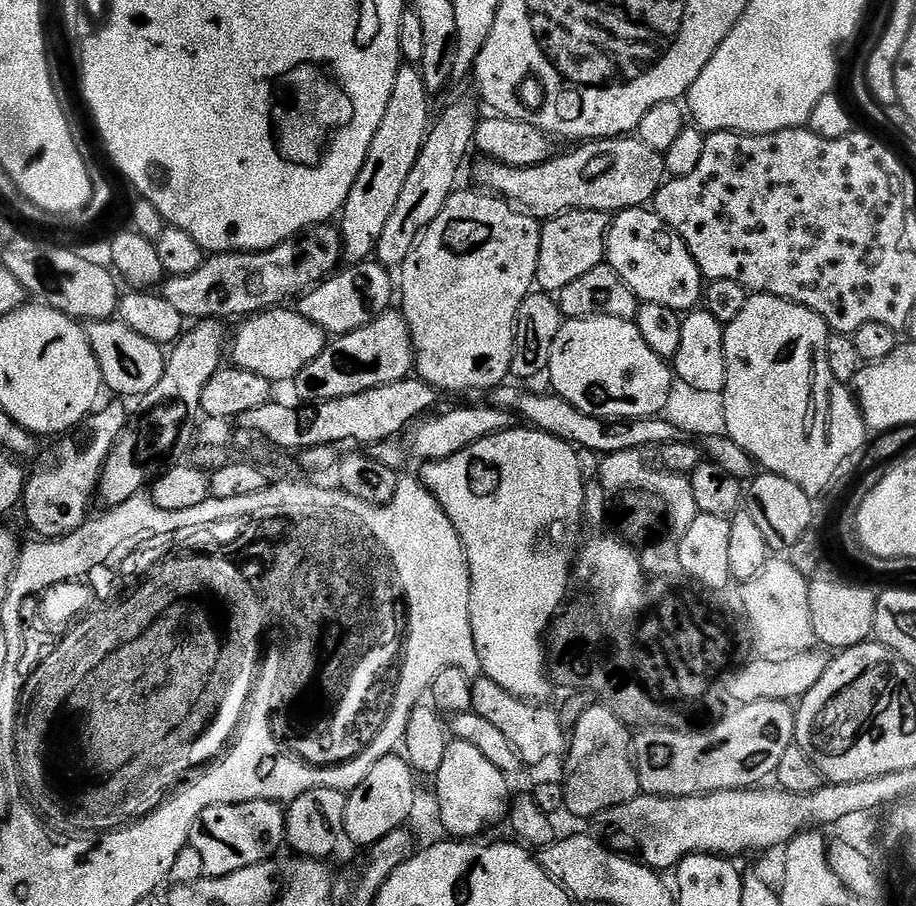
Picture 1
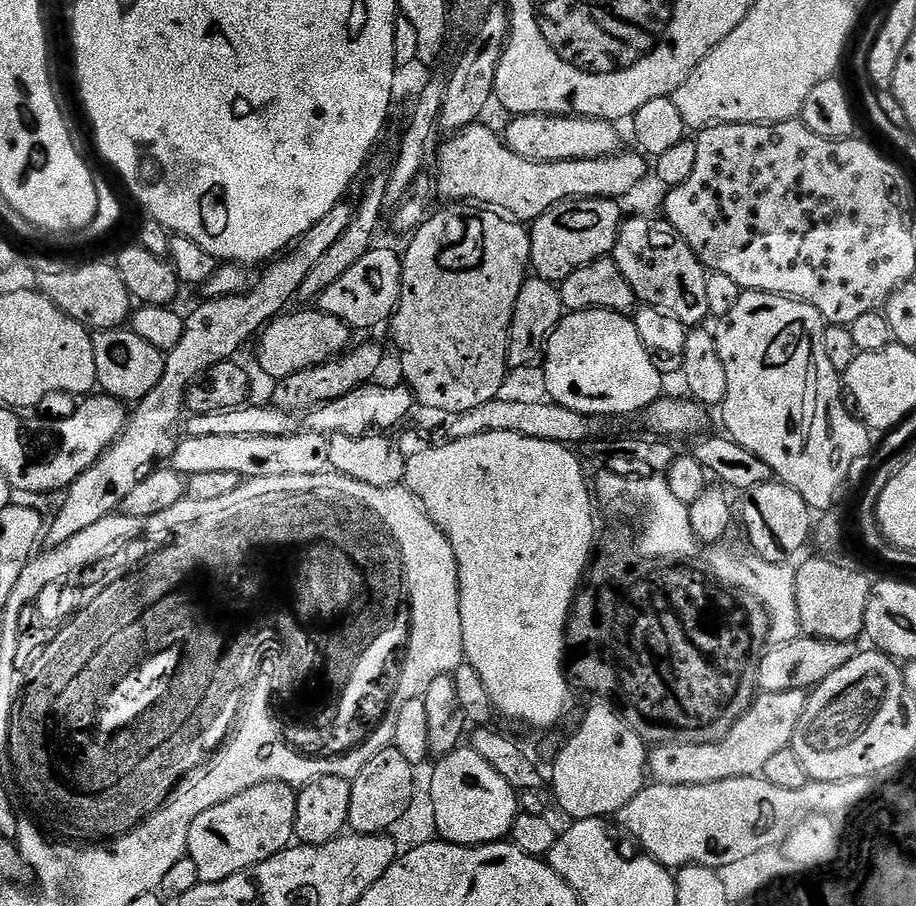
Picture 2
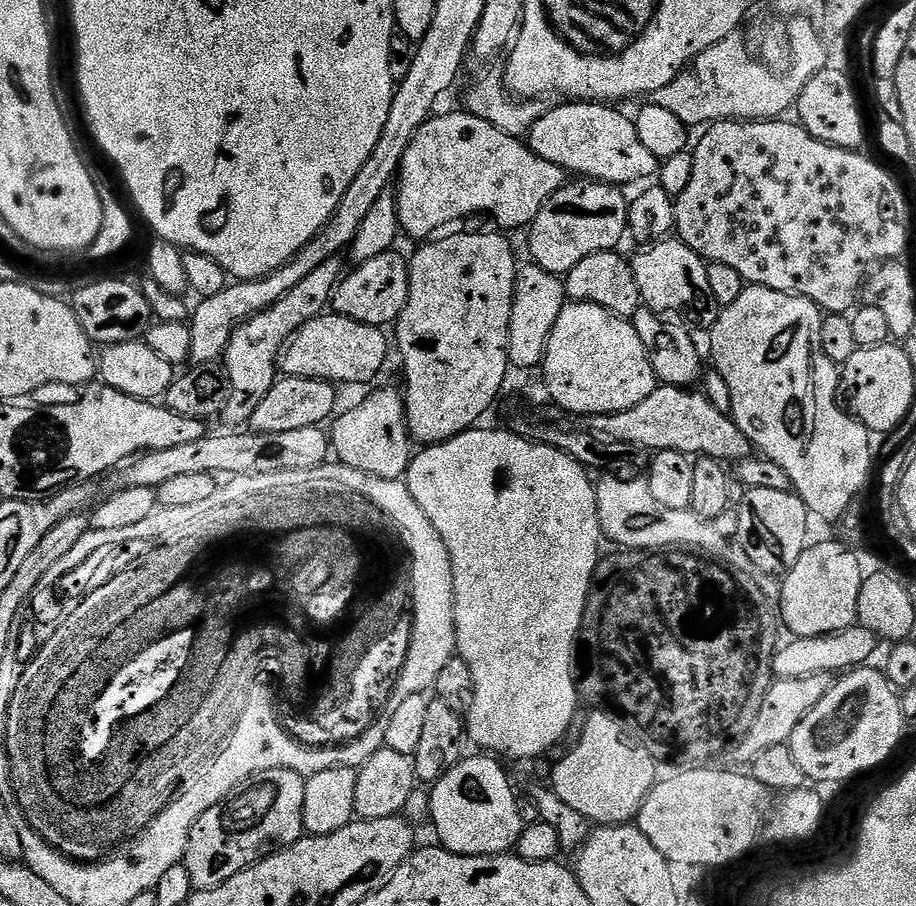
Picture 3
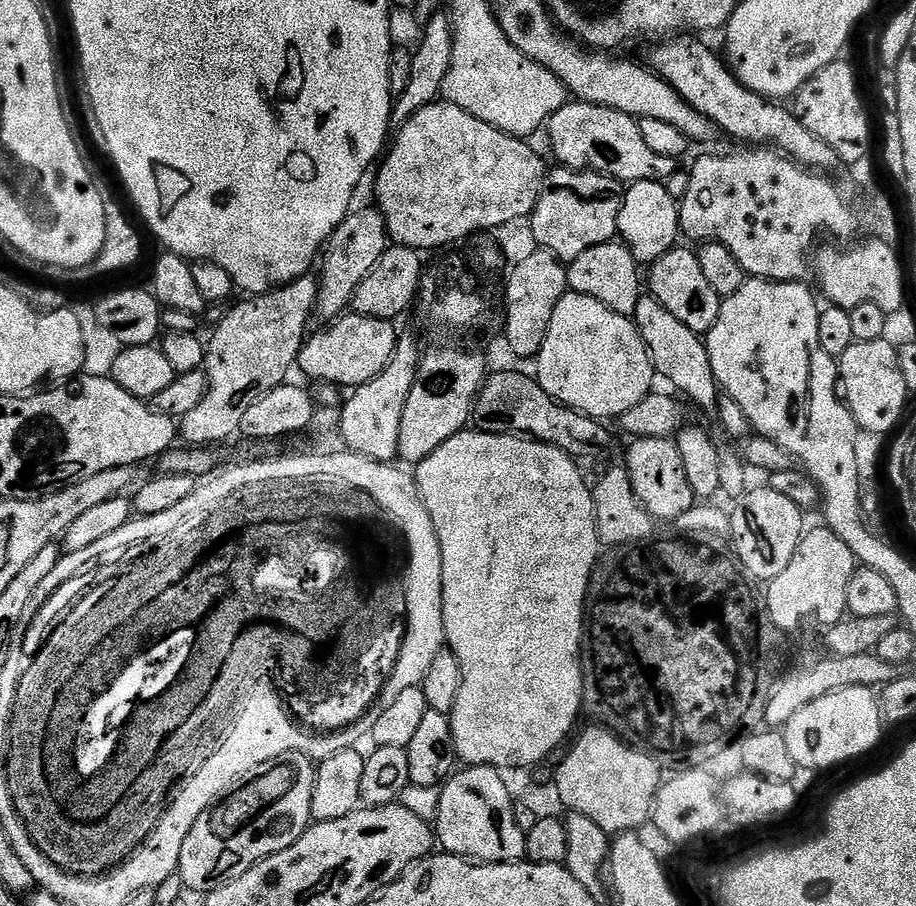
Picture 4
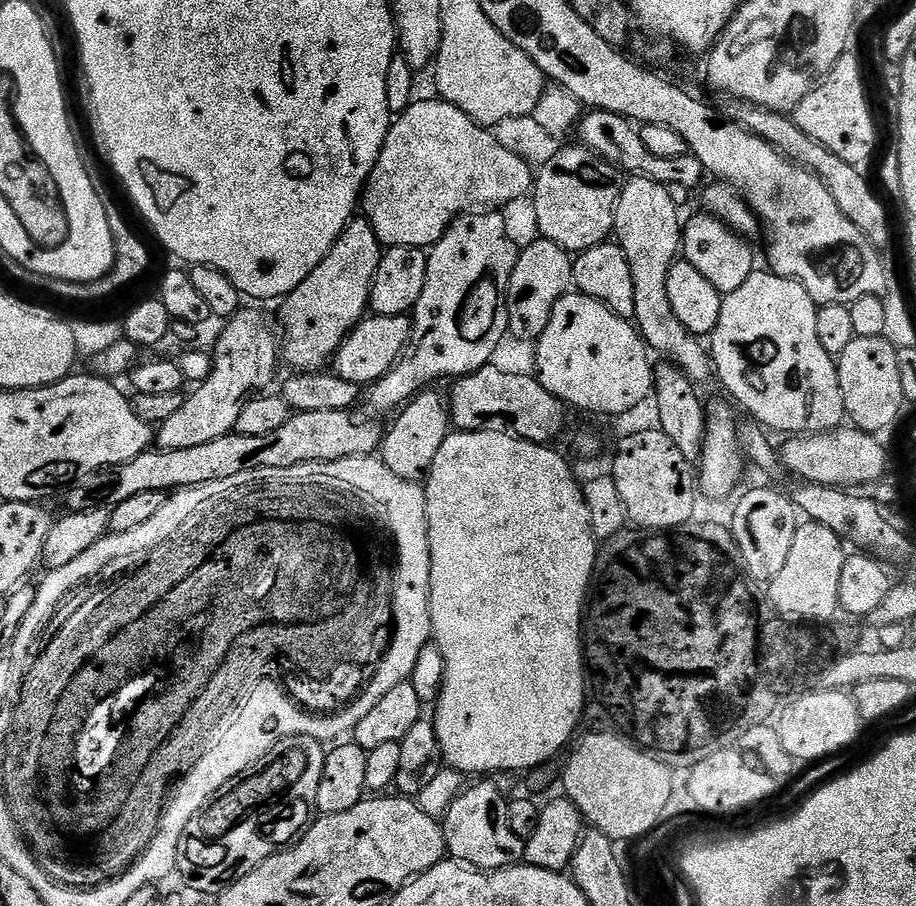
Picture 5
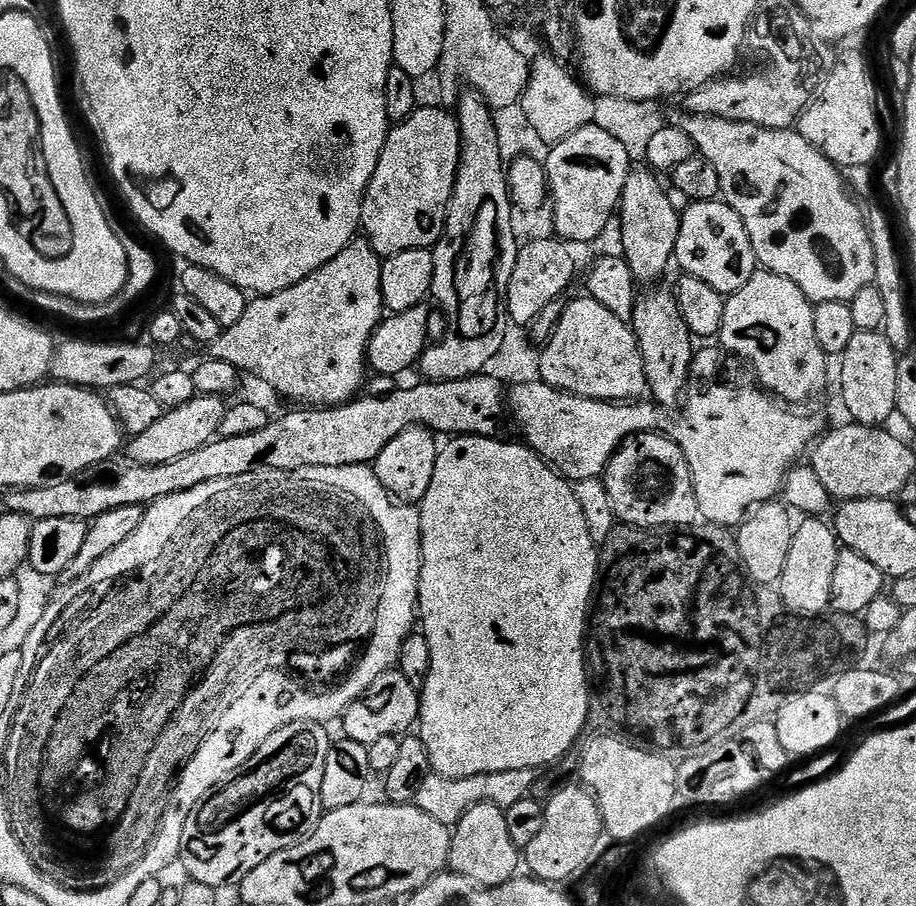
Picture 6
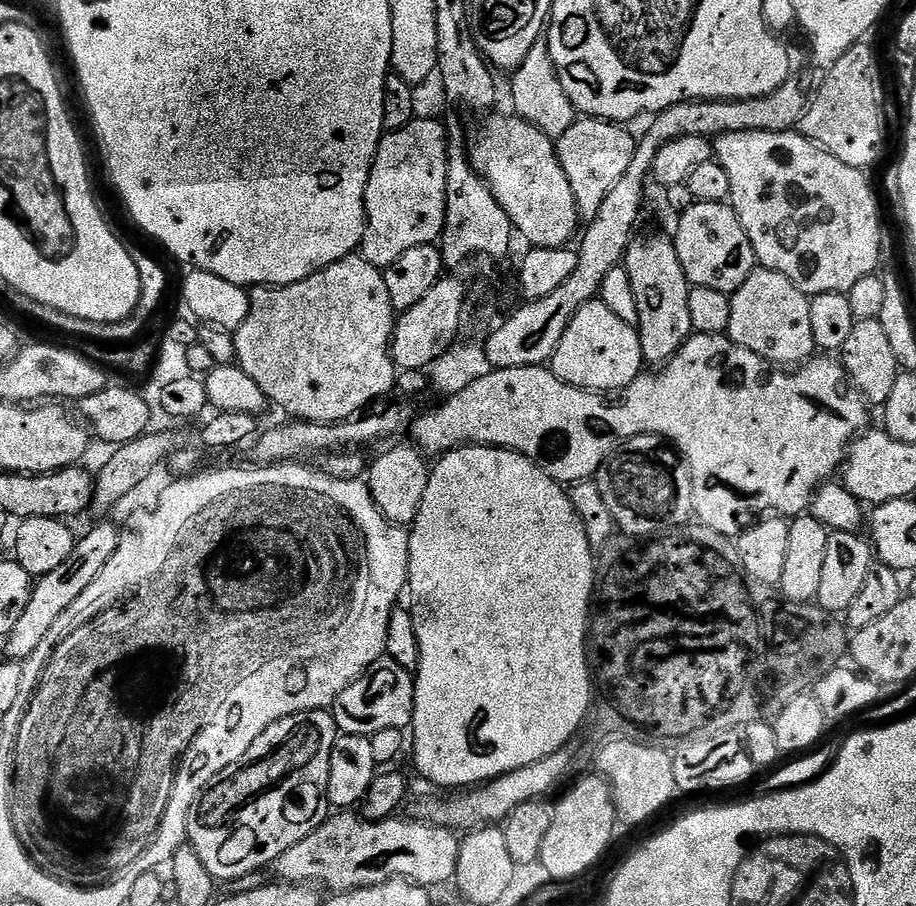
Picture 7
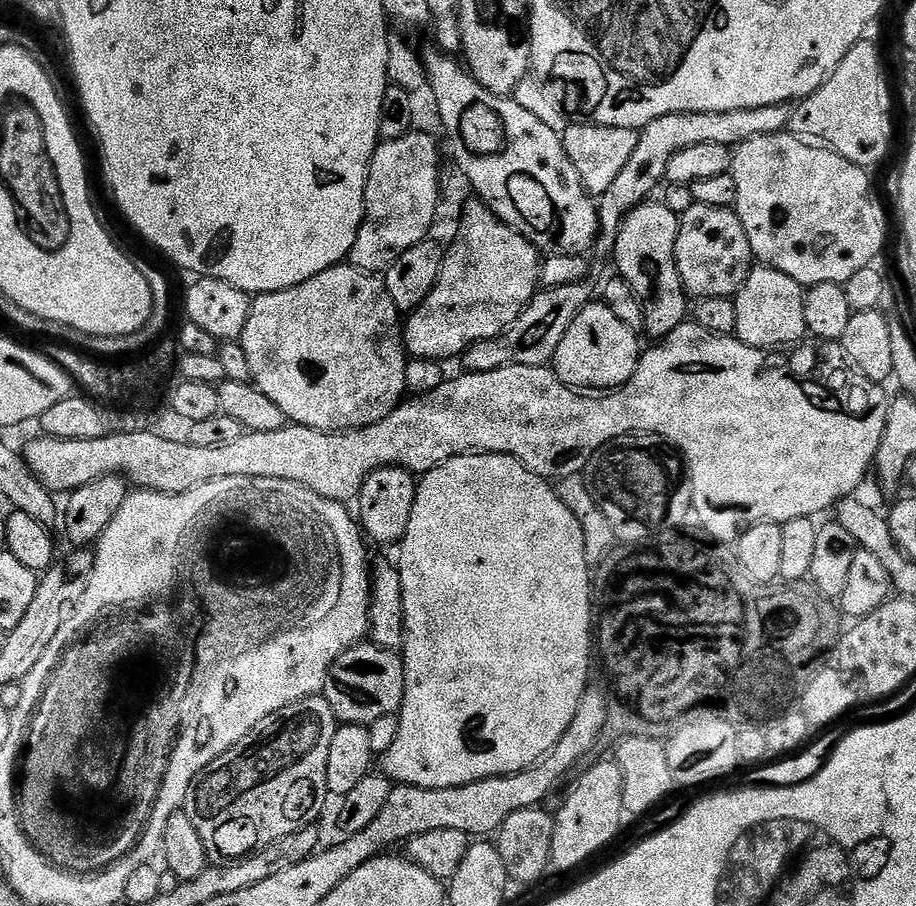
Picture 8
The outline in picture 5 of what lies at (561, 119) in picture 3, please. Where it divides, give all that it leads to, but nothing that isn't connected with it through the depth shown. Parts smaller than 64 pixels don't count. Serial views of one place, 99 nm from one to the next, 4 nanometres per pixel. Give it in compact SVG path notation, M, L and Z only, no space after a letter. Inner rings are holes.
M589 111L579 122L579 132L579 143L583 147L595 152L606 163L613 164L629 177L641 176L664 185L686 186L690 190L696 190L696 187L699 189L705 183L706 173L702 162L698 162L698 158L691 152L678 158L658 158L658 154L650 154L650 150L642 146L639 131L634 127L633 121L616 112Z

